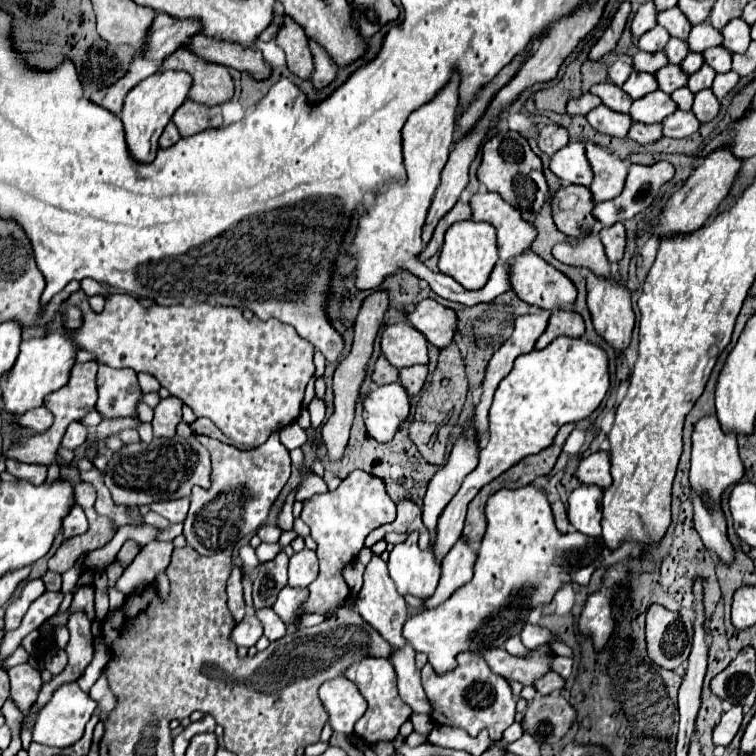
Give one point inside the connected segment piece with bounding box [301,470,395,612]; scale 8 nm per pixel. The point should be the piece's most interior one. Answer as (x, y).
(340, 520)

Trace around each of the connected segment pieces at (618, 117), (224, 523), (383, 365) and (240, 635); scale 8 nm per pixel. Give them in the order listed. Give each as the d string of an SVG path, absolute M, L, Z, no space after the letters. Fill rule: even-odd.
M603 104L593 108L585 118L597 132L609 134L615 138L625 138L629 124L633 122L633 120L629 120L629 114L619 114L619 112L607 110Z
M273 434L263 446L249 452L241 452L207 436L197 438L211 454L213 484L209 490L193 488L191 508L185 520L187 544L201 556L231 552L243 536L255 532L267 520L269 508L291 474L289 450L279 442L279 434ZM253 494L259 498L253 498Z
M379 356L377 362L375 362L375 368L373 368L373 372L371 372L371 380L373 380L377 386L397 382L397 368L393 368L383 356Z
M245 616L235 628L233 628L233 632L231 632L231 638L233 638L233 642L237 644L237 646L247 646L247 648L251 648L251 646L255 646L255 642L261 638L263 635L263 626L257 616Z

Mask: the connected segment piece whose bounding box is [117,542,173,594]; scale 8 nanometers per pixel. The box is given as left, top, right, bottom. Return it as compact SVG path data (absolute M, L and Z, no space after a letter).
M149 542L141 548L141 552L135 556L133 564L123 572L123 576L117 580L117 588L123 594L129 594L131 590L151 584L157 572L165 570L169 566L173 552L173 542Z

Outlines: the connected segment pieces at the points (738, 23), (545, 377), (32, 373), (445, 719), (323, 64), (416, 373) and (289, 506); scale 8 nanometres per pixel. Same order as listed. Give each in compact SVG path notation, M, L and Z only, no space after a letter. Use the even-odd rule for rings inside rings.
M735 18L731 20L723 30L723 48L727 48L729 52L745 52L745 48L749 46L749 26L741 20L741 18Z
M561 338L561 340L555 340L553 344L549 344L549 348L545 348L545 350L533 350L525 356L519 356L515 360L513 370L499 384L497 392L495 392L495 398L493 398L493 404L489 410L489 442L481 450L479 464L469 476L465 476L461 488L457 490L457 494L451 498L451 502L445 506L445 512L441 514L439 530L437 530L437 556L441 556L441 560L443 560L443 556L449 552L449 548L461 538L467 506L485 484L495 480L499 474L503 474L507 468L511 468L519 460L551 446L557 430L567 422L579 422L579 420L587 418L601 404L607 390L609 390L607 354L601 348L589 344L585 338L581 338L581 340Z
M69 306L63 316L61 316L61 326L63 332L47 332L43 338L31 338L31 340L23 340L19 346L19 358L15 362L15 366L11 368L11 374L3 380L1 388L3 388L3 396L1 400L5 402L5 406L9 408L9 412L27 412L31 408L39 408L43 406L43 400L47 394L59 390L61 386L67 384L69 380L69 372L75 364L75 356L77 356L77 344L67 336L73 330L77 330L81 326L83 314L77 306Z
M463 652L457 656L457 662L457 668L445 674L435 674L429 664L421 668L421 682L431 704L431 720L439 726L463 728L469 736L477 736L487 728L491 740L499 740L503 730L515 720L515 698L511 694L511 686L505 678L493 674L481 656Z
M309 40L309 48L313 54L313 62L315 62L315 72L313 72L313 88L321 90L327 84L331 84L337 76L337 66L333 64L333 60L329 58L329 54L325 50L321 50L317 46L317 42Z
M417 364L417 366L409 366L409 368L399 370L399 382L411 396L421 392L425 378L427 378L427 366Z
M289 492L289 496L285 498L285 504L277 516L277 526L279 530L291 530L293 528L293 504L295 504L295 492Z

